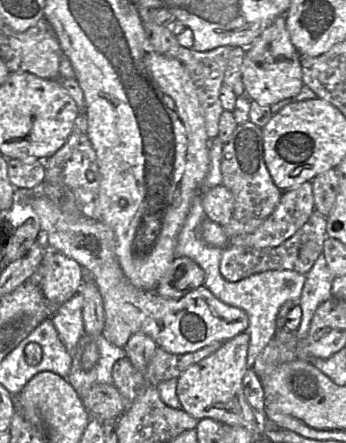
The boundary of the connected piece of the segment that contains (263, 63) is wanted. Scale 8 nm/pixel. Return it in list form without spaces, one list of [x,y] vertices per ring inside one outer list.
[[[278,16],[249,47],[245,47],[241,66],[245,93],[247,97],[262,105],[270,106],[283,99],[294,97],[304,85],[300,53],[290,40],[285,16]]]

